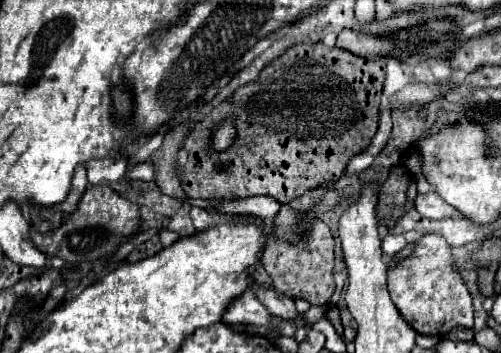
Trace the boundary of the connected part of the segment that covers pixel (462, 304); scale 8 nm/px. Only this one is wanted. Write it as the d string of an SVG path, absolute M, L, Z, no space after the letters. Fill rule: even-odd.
M428 234L416 242L416 250L388 272L388 292L404 320L420 334L442 336L456 326L472 328L472 296L452 268L454 258L442 236Z

